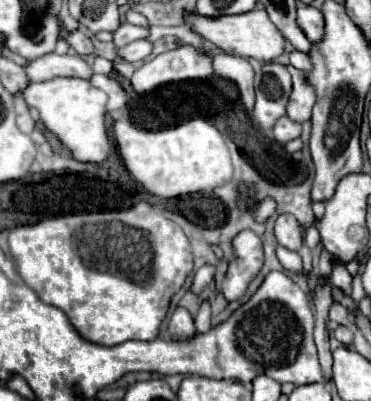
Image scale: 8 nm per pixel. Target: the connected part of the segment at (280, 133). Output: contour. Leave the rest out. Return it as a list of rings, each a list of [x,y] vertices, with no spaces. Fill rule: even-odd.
[[[281,116],[281,120],[277,120],[277,124],[275,124],[273,130],[271,130],[271,136],[273,136],[277,142],[285,144],[285,142],[301,136],[301,124],[289,120],[289,116]]]

